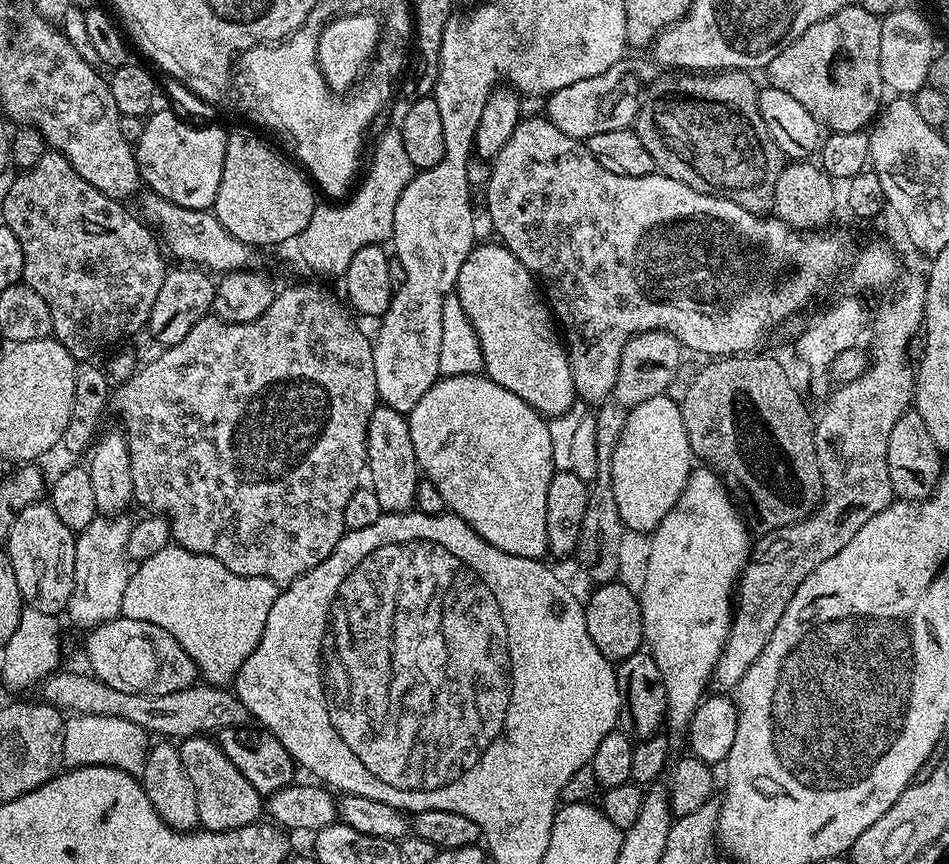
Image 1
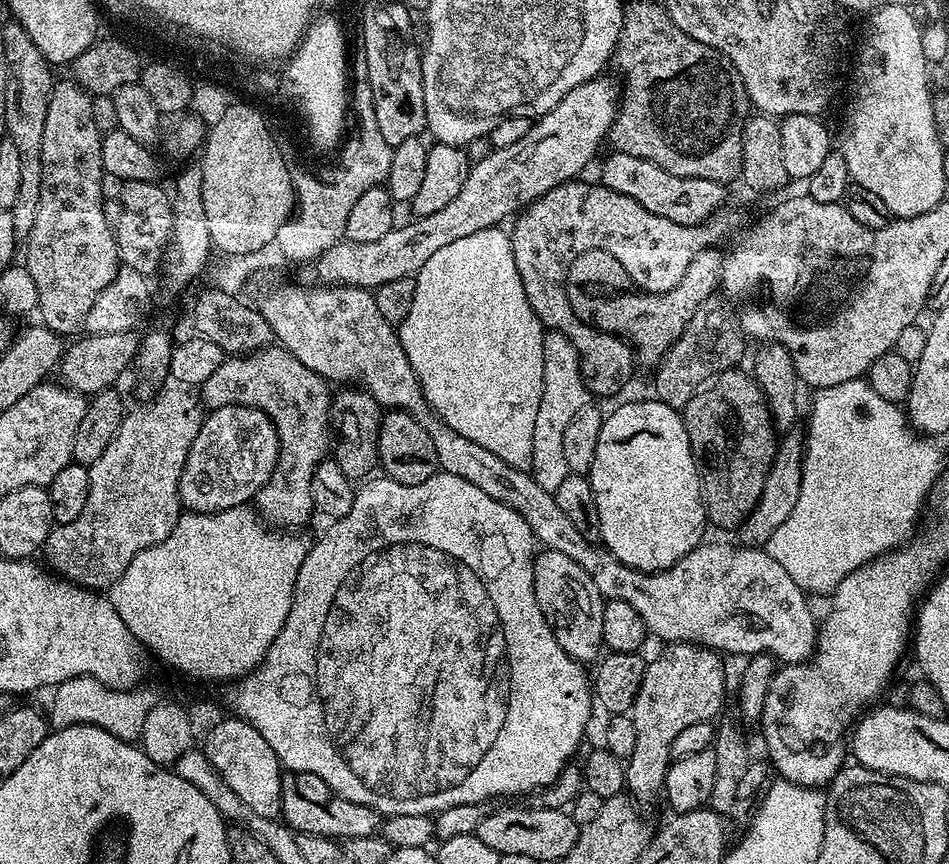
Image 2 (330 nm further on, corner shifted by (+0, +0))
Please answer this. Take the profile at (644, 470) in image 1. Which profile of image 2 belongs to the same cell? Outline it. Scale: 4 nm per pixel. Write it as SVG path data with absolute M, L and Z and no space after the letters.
M655 398L619 403L613 413L604 417L594 454L592 468L586 475L594 490L594 502L598 502L600 540L618 562L634 570L661 572L674 566L674 562L690 554L705 539L700 470L692 456L684 417L677 409Z

